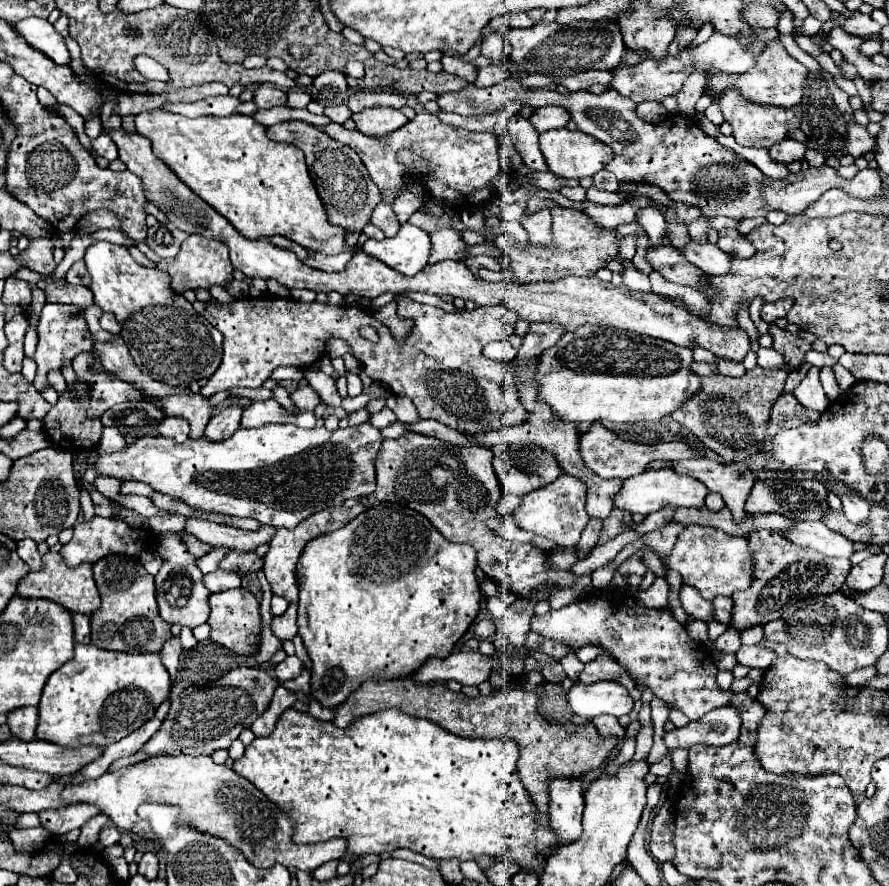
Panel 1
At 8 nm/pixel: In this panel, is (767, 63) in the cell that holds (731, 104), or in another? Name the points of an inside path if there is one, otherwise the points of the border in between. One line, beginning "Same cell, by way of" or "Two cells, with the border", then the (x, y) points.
Two cells, with the border (714, 96), (721, 96), (731, 89), (736, 89), (739, 90), (739, 95), (744, 100), (752, 101), (759, 105), (772, 105), (776, 108), (781, 108)

